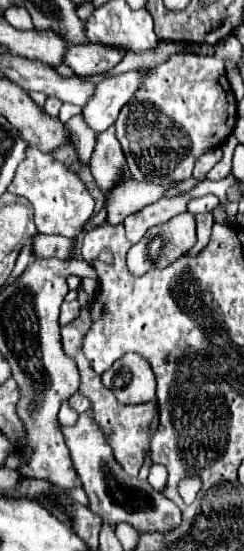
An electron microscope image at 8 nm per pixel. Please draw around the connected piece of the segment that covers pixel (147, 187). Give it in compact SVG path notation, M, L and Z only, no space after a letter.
M129 180L111 192L111 202L107 202L107 222L109 224L121 224L129 214L135 214L137 210L145 208L147 204L153 204L165 196L169 188L177 186L177 182L169 182L165 186L155 186L155 184L143 184L137 180Z

